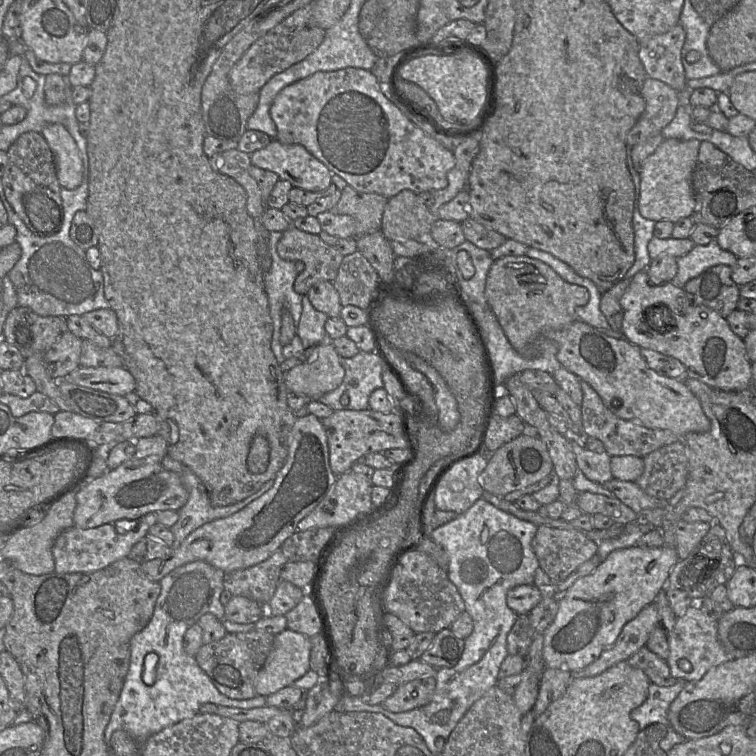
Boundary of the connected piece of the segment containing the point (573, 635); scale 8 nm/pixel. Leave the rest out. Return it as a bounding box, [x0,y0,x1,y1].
[543,545,679,672]

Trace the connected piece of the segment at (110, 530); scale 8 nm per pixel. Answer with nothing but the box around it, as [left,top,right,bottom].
[52,512,158,574]

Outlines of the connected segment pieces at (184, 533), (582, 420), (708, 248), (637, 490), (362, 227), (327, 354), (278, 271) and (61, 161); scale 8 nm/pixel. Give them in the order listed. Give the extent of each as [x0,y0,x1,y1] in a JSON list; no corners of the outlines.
[[162,455,274,549],[555,378,679,458],[671,240,737,288],[602,478,668,514],[332,185,388,237],[284,340,345,399],[263,233,302,363],[41,124,83,190]]

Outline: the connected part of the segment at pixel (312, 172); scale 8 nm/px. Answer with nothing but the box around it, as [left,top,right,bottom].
[250,140,332,191]

